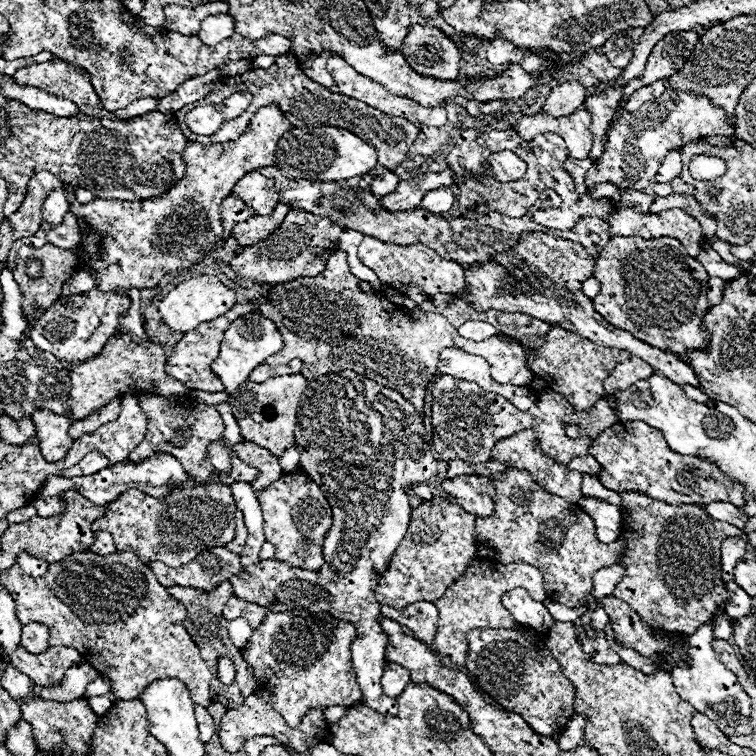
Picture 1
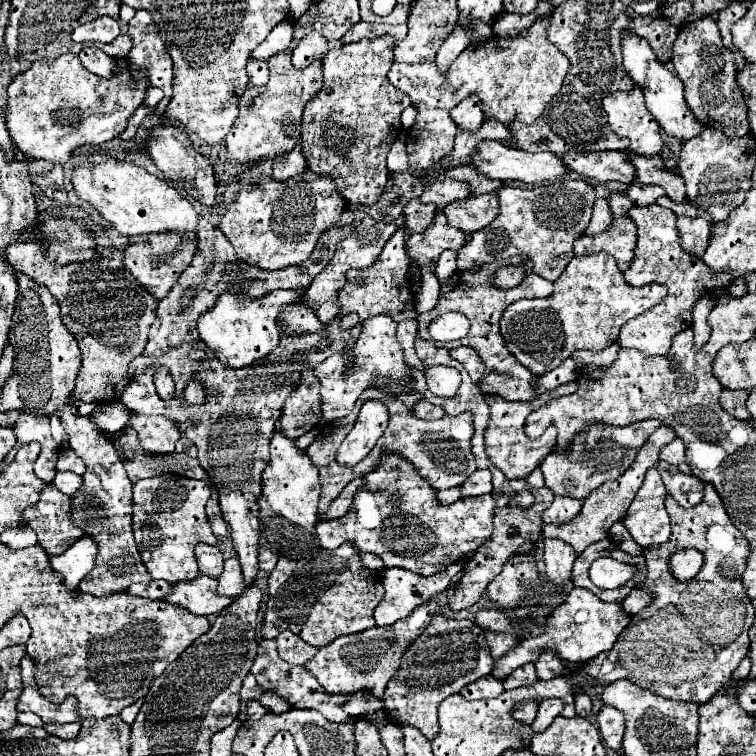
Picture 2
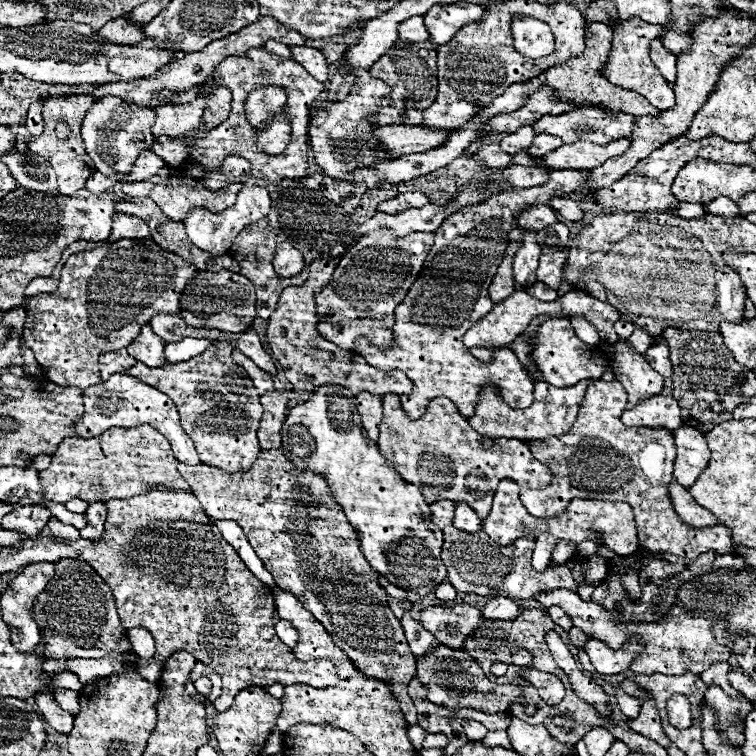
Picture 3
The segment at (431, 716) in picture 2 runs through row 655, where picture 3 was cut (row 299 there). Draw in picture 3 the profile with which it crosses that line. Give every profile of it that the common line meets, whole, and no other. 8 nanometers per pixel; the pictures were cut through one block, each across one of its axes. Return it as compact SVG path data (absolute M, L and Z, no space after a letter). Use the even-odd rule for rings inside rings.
M552 170L548 182L538 188L508 188L492 196L500 204L512 206L500 206L494 200L466 206L448 216L434 230L434 246L424 260L424 268L420 270L420 276L410 288L404 302L398 304L394 312L394 342L388 348L378 350L366 338L356 340L358 354L370 366L382 370L402 370L414 382L414 392L410 392L408 396L400 396L402 408L412 418L420 418L434 396L450 398L458 406L460 414L470 418L478 402L480 386L490 380L500 388L502 398L512 408L526 408L532 404L532 378L510 348L498 348L494 352L494 358L484 364L474 358L462 344L462 336L494 308L488 296L488 286L498 270L498 264L502 262L502 256L506 254L506 240L510 230L518 228L516 218L522 208L528 208L530 204L546 204L552 196L570 194L582 188L582 184L586 184L586 178L586 170L576 170L574 182L572 170Z

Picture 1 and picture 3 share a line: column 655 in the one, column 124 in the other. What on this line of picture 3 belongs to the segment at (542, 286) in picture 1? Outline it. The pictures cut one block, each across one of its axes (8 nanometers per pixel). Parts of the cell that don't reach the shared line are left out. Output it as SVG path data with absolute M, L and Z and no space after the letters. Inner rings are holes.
M126 348L114 350L114 352L102 352L102 356L100 356L102 380L108 380L108 376L112 376L112 374L122 374L126 368L130 368L134 364L136 364L136 360L126 352Z

